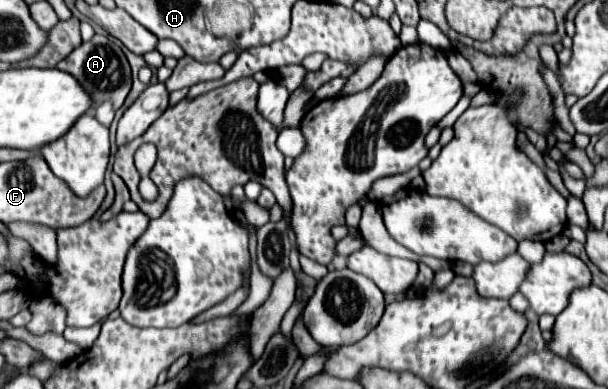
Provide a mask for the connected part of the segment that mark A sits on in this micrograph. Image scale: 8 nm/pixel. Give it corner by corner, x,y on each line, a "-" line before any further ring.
95,35
91,41
81,43
75,51
71,51
69,57
57,63
57,69
71,73
81,83
81,87
91,95
93,105
111,101
113,109
119,109
131,89
131,69
127,57
123,55
121,47
115,45
115,41
105,35

